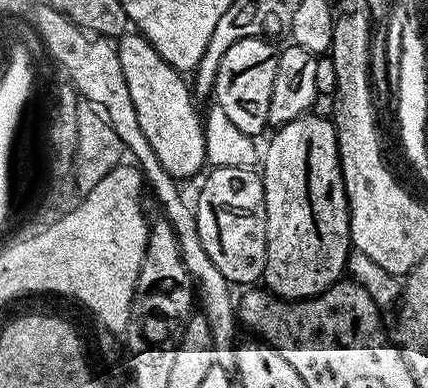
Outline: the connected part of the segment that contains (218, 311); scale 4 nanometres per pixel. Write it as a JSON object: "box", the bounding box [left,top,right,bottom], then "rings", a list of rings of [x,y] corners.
{"box":[161,196,238,372],"rings":[[[182,196],[179,200],[174,200],[174,204],[166,200],[161,207],[166,219],[172,222],[173,229],[176,230],[180,242],[181,258],[195,283],[201,313],[208,322],[209,329],[212,330],[214,362],[222,369],[232,372],[235,368],[235,354],[238,346],[236,342],[236,330],[238,331],[236,300],[234,293],[232,294],[234,290],[224,278],[224,274],[213,265],[211,258],[205,253],[200,243],[197,213],[188,204],[189,201]]]}

